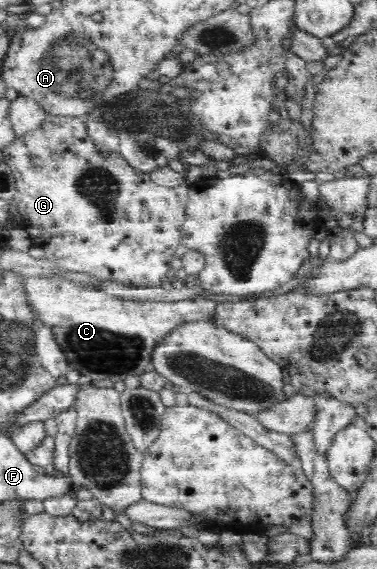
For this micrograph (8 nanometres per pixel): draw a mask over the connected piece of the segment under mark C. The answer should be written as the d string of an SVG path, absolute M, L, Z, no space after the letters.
M62 276L52 278L28 277L29 301L37 307L42 322L48 323L56 330L57 341L69 359L69 365L78 370L84 380L110 379L113 382L125 381L128 376L141 375L154 371L153 350L170 336L174 330L191 322L213 322L217 302L204 300L198 296L172 302L136 301L134 299L116 298L105 291L76 284Z

